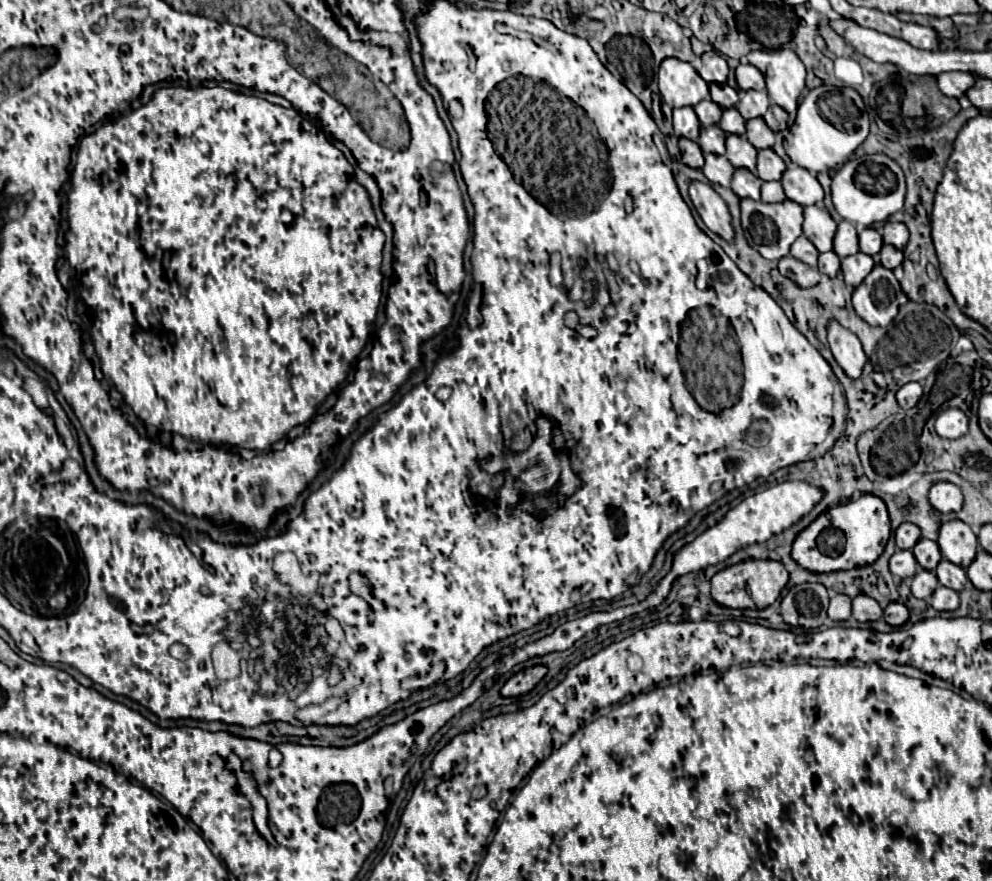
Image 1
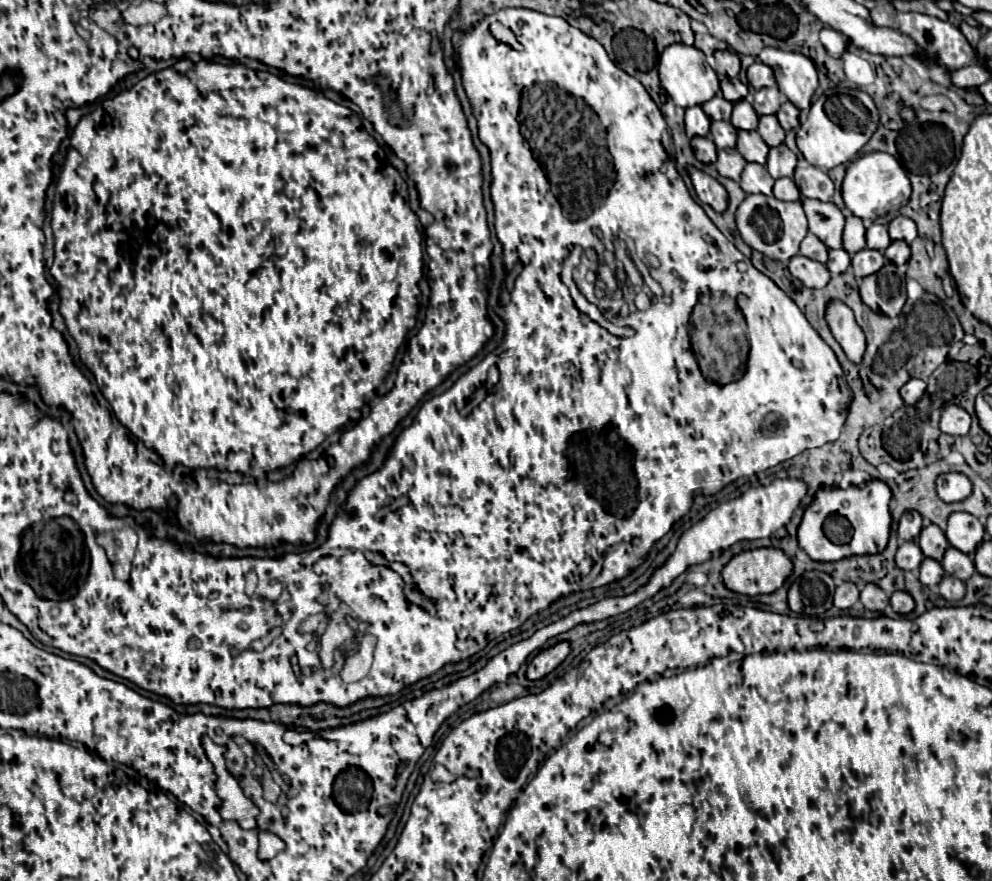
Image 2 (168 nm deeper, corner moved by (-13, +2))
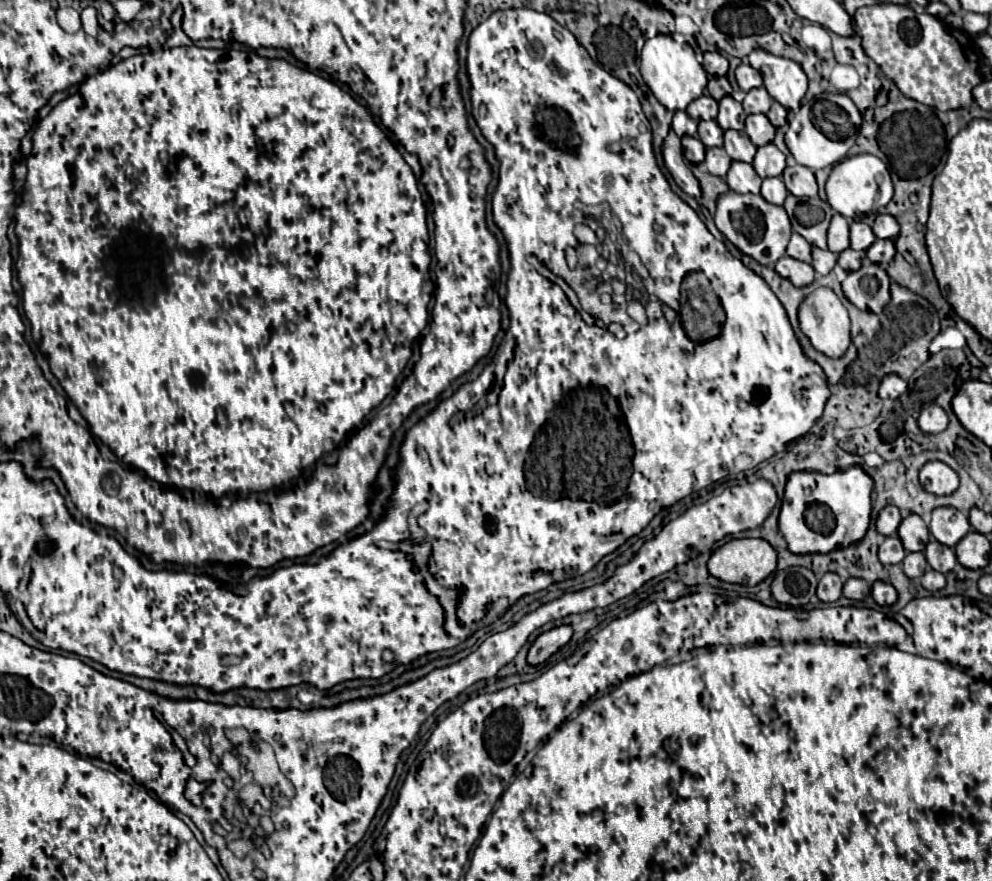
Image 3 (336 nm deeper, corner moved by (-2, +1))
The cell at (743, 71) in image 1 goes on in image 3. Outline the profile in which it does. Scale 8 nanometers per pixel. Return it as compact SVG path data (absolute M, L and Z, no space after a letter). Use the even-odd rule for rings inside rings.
M743 62L737 70L735 70L735 78L737 78L737 84L743 92L749 92L751 88L757 88L757 86L763 86L763 80L761 80L761 74L751 68L747 62Z

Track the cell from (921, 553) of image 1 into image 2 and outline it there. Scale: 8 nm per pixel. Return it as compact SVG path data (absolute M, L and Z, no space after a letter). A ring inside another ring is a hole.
M926 525L920 533L918 543L922 547L922 553L930 559L936 559L936 561L942 561L944 551L948 549L948 539L938 525Z

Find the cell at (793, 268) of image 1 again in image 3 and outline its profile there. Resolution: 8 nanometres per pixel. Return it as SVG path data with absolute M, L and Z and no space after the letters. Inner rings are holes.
M781 256L777 260L777 266L775 266L777 274L787 278L793 286L809 286L813 282L813 266L807 264L807 262L801 262L801 260L795 260L791 256Z

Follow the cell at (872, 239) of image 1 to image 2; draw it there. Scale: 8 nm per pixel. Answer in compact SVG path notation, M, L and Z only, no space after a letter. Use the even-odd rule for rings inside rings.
M872 225L870 229L866 229L866 241L868 241L868 249L876 249L876 251L886 251L888 245L892 243L886 225Z

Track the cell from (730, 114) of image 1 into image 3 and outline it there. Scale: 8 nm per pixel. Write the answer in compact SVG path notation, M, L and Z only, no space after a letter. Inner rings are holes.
M723 96L719 100L719 114L717 114L717 124L723 130L743 130L745 128L745 118L747 114L743 112L743 106L739 102L735 102L731 96Z

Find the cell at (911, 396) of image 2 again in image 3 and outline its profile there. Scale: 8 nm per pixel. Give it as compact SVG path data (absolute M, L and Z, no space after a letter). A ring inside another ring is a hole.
M889 374L889 376L883 376L881 380L881 386L879 386L879 398L899 398L903 392L907 392L907 382L901 380L897 374Z

